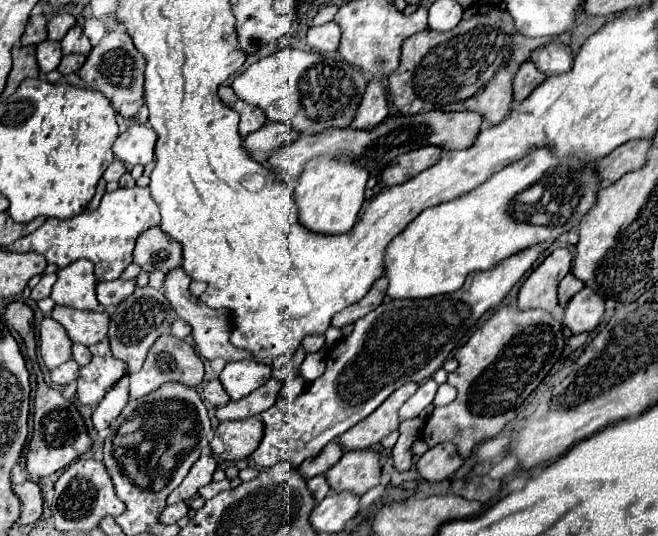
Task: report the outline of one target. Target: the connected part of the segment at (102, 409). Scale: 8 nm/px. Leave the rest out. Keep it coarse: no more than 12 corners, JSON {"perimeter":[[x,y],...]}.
{"perimeter":[[129,376],[103,396],[91,416],[95,430],[119,416],[129,400]]}

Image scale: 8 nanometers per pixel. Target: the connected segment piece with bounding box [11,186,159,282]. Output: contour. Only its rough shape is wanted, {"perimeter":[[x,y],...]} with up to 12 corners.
{"perimeter":[[149,188],[105,192],[95,210],[47,222],[11,244],[65,268],[85,258],[97,280],[133,262],[159,224]]}

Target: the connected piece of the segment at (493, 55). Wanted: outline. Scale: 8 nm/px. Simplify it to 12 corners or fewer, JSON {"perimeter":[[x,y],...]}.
{"perimeter":[[477,2],[405,40],[389,100],[499,124],[549,36]]}

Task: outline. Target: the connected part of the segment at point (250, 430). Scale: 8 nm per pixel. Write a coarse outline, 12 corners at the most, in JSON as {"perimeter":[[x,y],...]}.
{"perimeter":[[221,422],[211,452],[221,460],[245,460],[263,438],[263,422]]}

